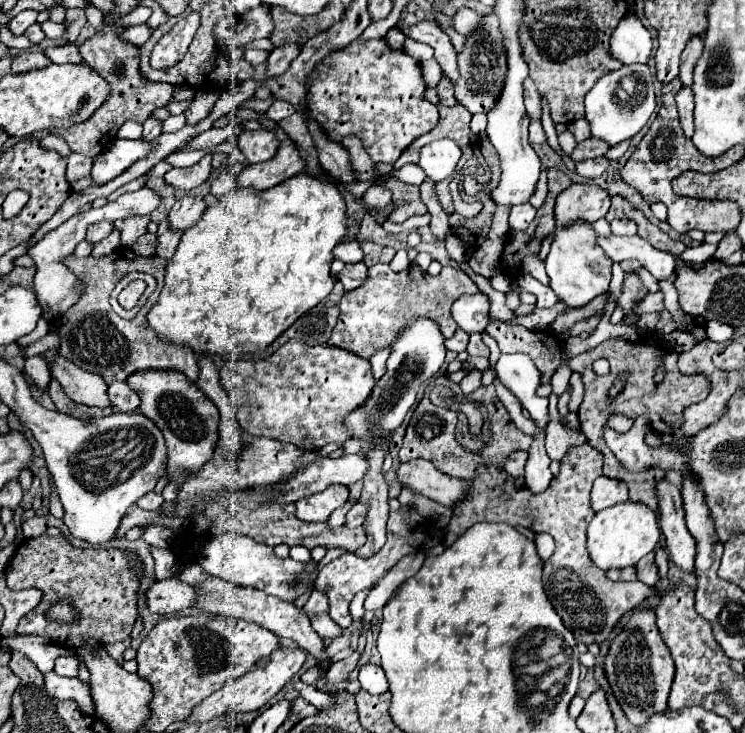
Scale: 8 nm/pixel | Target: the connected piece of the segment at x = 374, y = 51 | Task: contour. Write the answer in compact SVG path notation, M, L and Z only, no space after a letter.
M384 39L372 41L352 41L346 49L332 53L324 59L318 69L314 69L314 77L310 77L310 111L312 117L320 123L320 127L328 133L332 141L340 141L346 135L356 135L362 139L364 149L374 159L374 163L390 163L394 165L400 153L420 135L432 131L438 123L436 105L424 99L426 85L422 81L420 63L408 57L404 51L390 51Z

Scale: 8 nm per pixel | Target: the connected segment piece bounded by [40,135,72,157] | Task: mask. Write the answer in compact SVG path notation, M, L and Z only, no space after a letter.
M46 135L42 141L42 147L44 149L52 149L52 151L58 151L62 157L68 157L72 151L70 151L70 147L66 145L66 141L62 141L60 137L54 137L54 135Z

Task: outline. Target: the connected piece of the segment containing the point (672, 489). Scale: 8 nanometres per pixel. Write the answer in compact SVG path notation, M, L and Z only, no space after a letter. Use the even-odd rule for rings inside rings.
M660 481L658 487L658 501L660 501L660 527L666 535L666 547L670 559L686 573L696 575L696 541L686 527L682 495L676 485L670 481Z

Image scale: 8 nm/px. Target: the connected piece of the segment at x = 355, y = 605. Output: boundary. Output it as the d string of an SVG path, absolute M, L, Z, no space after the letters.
M371 588L365 589L359 593L356 593L356 595L353 597L350 606L349 611L354 620L361 620L365 613L364 606L364 599L368 595Z

